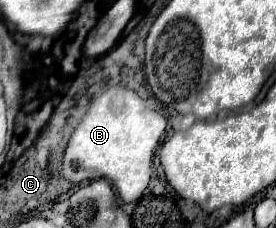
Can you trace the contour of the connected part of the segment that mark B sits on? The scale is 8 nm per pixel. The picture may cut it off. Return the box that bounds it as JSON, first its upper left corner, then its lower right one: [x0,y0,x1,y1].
[63,86,167,202]

